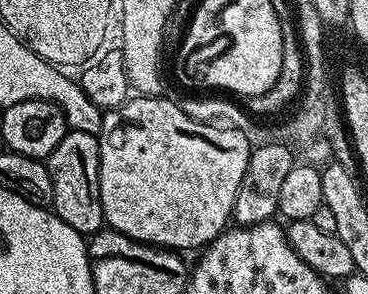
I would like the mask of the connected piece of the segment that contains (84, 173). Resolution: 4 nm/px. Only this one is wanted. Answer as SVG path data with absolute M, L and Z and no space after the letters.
M70 129L47 158L53 184L52 210L63 223L75 227L83 235L92 235L102 228L105 213L101 210L99 195L99 167L101 166L101 142L98 134Z

